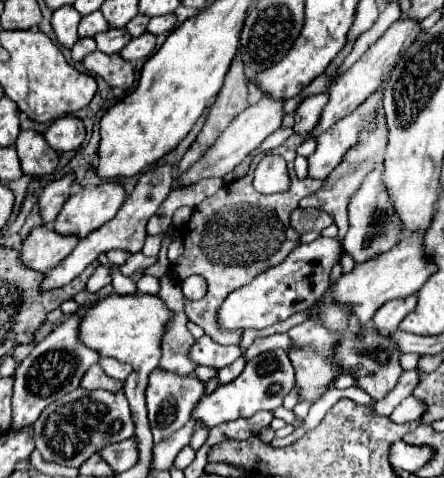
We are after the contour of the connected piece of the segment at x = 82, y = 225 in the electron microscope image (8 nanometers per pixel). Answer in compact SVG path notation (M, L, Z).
M107 181L97 187L83 187L77 195L65 201L53 229L59 235L75 235L77 239L83 239L113 219L125 197L127 195L117 181Z

